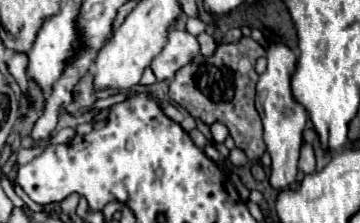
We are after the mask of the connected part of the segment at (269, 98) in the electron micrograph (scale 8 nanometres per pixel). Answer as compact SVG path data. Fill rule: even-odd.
M270 45L266 53L267 68L256 85L255 107L262 115L264 123L264 143L266 149L272 157L272 173L270 173L270 185L274 189L284 189L290 187L296 181L298 175L298 157L300 157L300 147L302 147L302 131L308 121L306 109L294 99L290 91L290 77L296 69L296 55L294 51L286 45ZM282 107L288 107L292 115L282 115Z

